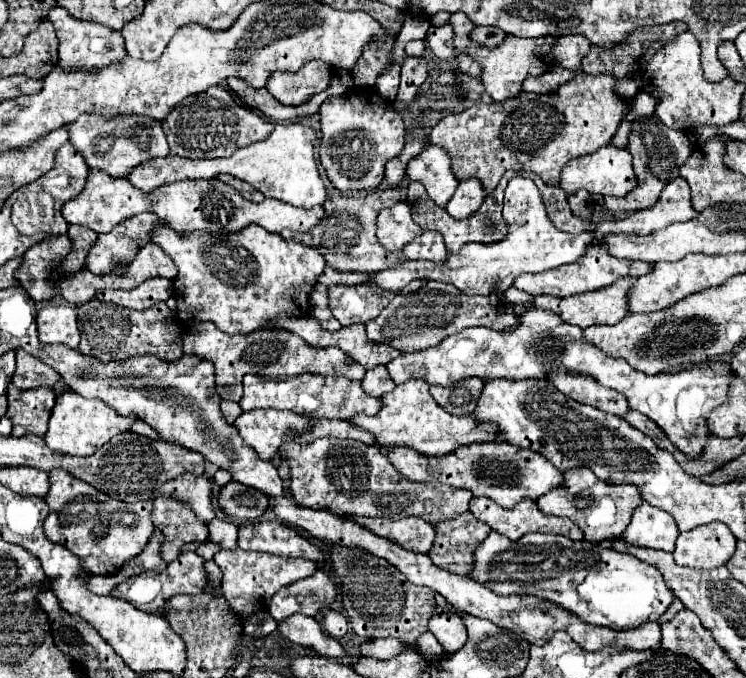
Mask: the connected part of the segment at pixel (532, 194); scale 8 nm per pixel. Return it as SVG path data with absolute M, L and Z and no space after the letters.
M516 175L506 187L504 217L510 225L510 231L506 239L500 243L490 243L490 245L468 243L462 247L460 253L450 255L444 265L438 265L432 261L404 261L394 269L372 273L370 281L388 291L400 291L410 281L424 279L424 281L450 283L466 295L490 295L496 289L498 293L504 293L512 285L514 277L522 273L540 273L546 269L560 267L564 263L578 261L586 253L592 241L590 231L584 231L578 235L568 235L568 233L558 231L548 219L546 211L542 209L542 199L534 181L522 175Z

